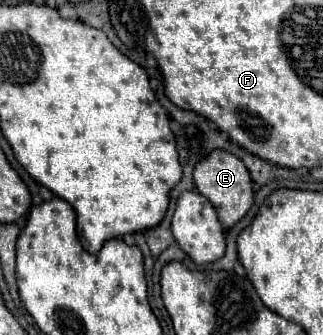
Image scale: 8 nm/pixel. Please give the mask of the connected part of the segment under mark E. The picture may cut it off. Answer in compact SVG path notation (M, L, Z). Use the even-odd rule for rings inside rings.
M217 149L215 153L211 153L211 157L203 159L199 165L195 165L193 179L195 179L197 191L201 195L205 195L215 205L219 219L221 219L225 229L231 229L233 225L237 225L253 205L255 191L253 191L251 175L249 175L247 167L243 165L243 161L239 157L227 153L227 151Z

